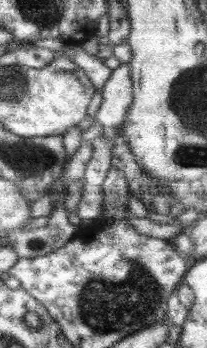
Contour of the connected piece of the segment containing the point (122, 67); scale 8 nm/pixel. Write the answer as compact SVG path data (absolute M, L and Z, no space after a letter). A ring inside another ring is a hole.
M120 64L112 70L108 81L100 88L102 102L96 113L96 123L110 131L126 122L132 105L132 76L128 64Z

